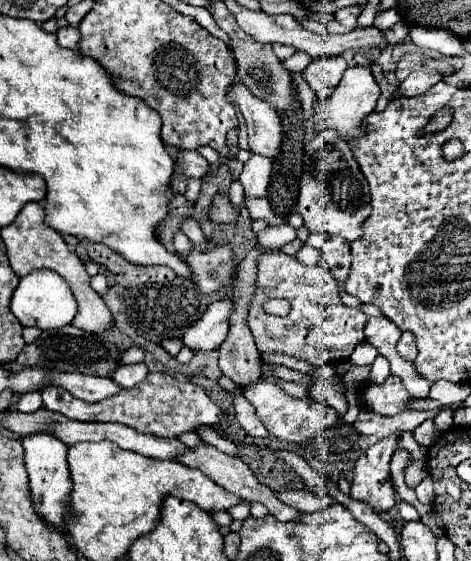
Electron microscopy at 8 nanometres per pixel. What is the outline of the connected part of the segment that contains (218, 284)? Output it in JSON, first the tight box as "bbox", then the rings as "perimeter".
{"bbox":[180,246,236,294],"perimeter":[[[218,246],[208,252],[192,248],[186,256],[180,258],[188,264],[194,274],[194,282],[204,294],[212,294],[236,278],[230,246]]]}

